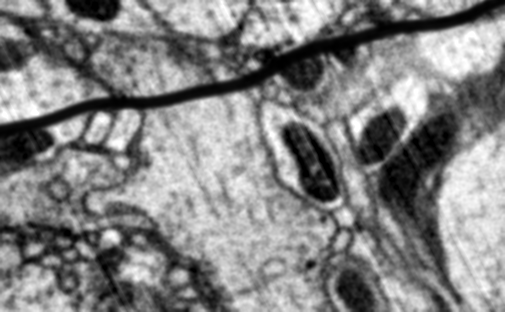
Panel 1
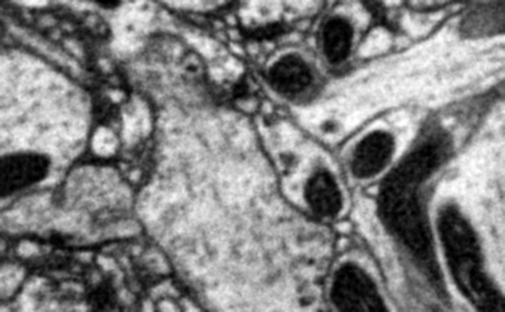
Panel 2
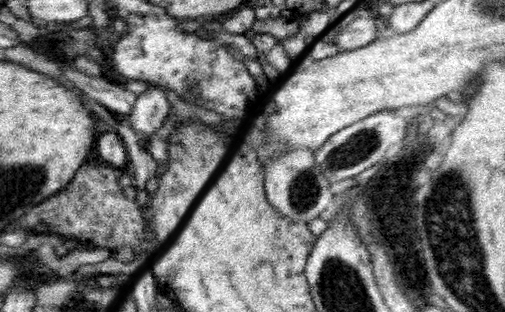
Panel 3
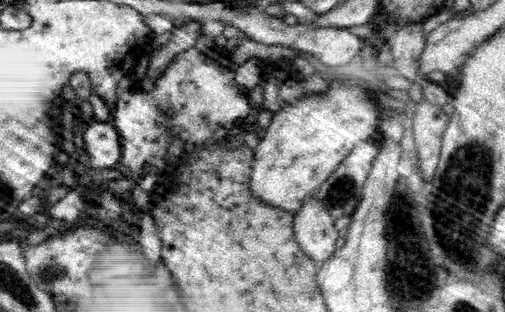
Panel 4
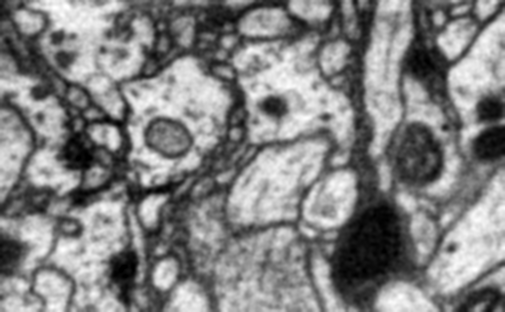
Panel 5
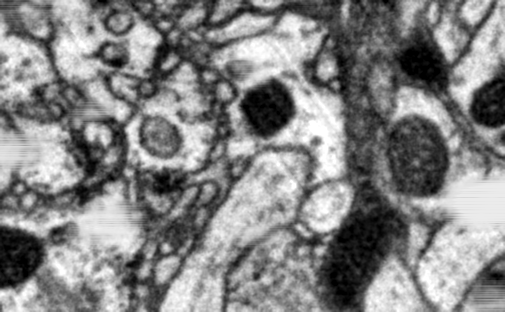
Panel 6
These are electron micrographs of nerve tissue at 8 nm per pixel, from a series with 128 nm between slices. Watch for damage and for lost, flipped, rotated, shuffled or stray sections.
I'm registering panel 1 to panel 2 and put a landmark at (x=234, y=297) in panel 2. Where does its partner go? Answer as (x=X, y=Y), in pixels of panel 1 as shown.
(x=232, y=288)

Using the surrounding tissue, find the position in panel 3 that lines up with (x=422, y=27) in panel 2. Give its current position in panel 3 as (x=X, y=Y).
(x=412, y=14)

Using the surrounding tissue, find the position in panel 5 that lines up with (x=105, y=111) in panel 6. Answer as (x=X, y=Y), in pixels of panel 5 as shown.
(x=108, y=112)

